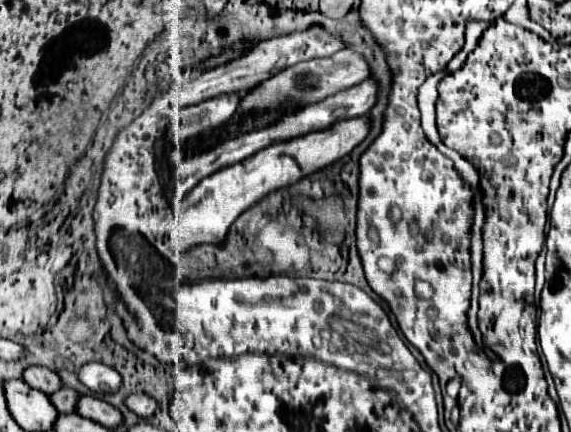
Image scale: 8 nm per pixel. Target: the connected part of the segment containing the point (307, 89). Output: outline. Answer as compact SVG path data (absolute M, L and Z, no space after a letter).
M340 50L336 52L334 56L328 56L328 58L314 58L310 62L300 62L300 64L294 64L286 70L282 70L280 74L276 74L274 78L258 84L242 102L240 102L240 108L238 108L238 114L250 110L250 108L266 108L266 110L272 110L276 106L286 106L288 102L302 102L304 106L306 104L312 104L312 102L320 102L340 90L346 90L362 80L366 80L370 76L370 66L366 62L366 58L354 50Z

